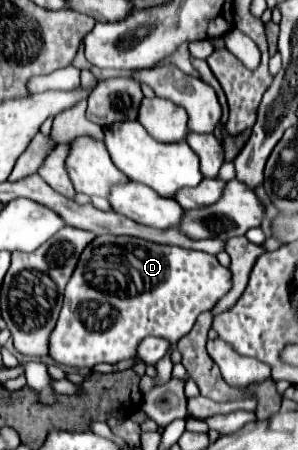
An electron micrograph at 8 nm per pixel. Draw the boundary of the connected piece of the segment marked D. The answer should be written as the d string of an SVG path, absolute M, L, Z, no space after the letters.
M97 235L81 253L79 263L65 287L65 301L55 329L49 335L49 357L71 369L91 369L97 363L119 363L133 359L141 339L153 335L171 341L173 345L187 335L197 315L211 311L213 305L233 287L231 271L225 269L217 257L201 251L181 247L157 245L137 237Z

